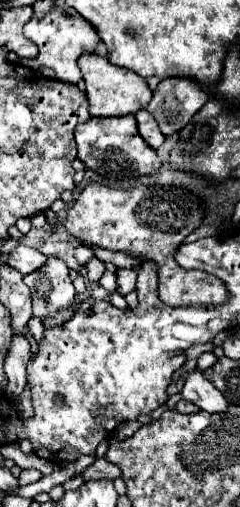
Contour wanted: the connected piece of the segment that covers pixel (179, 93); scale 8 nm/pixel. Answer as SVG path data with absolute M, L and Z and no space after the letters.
M165 78L153 92L147 110L155 116L165 136L181 130L209 100L207 90L195 78Z

